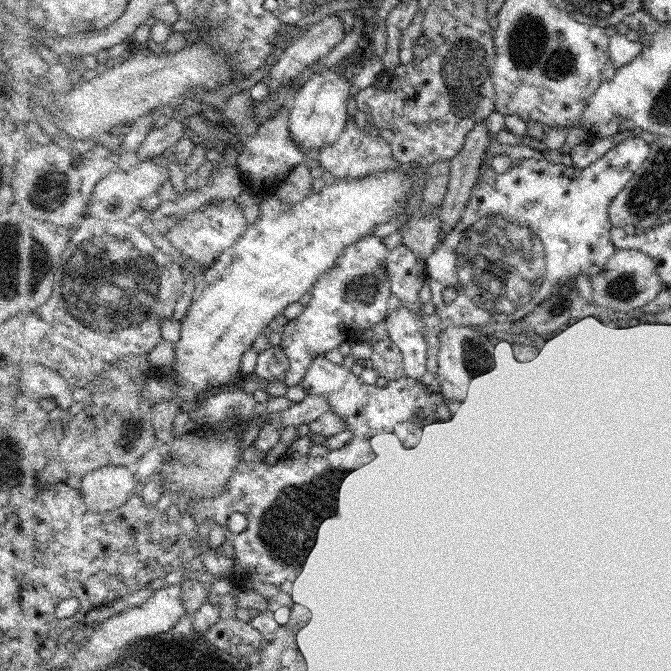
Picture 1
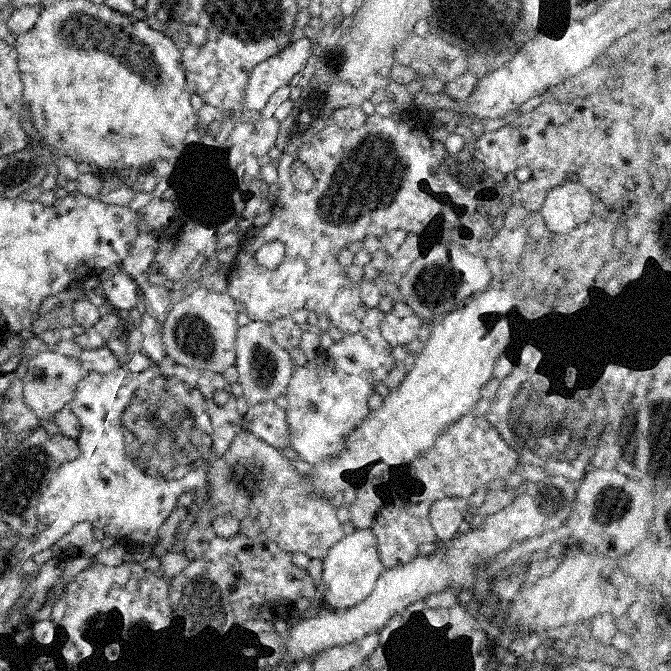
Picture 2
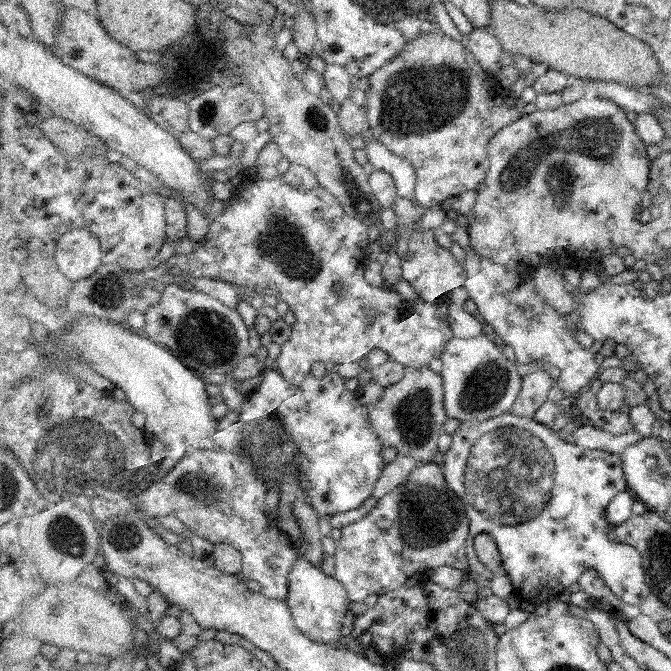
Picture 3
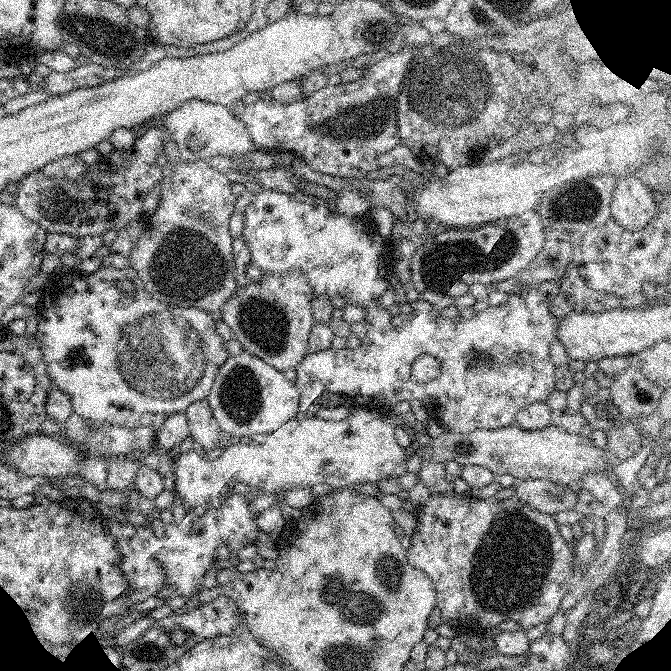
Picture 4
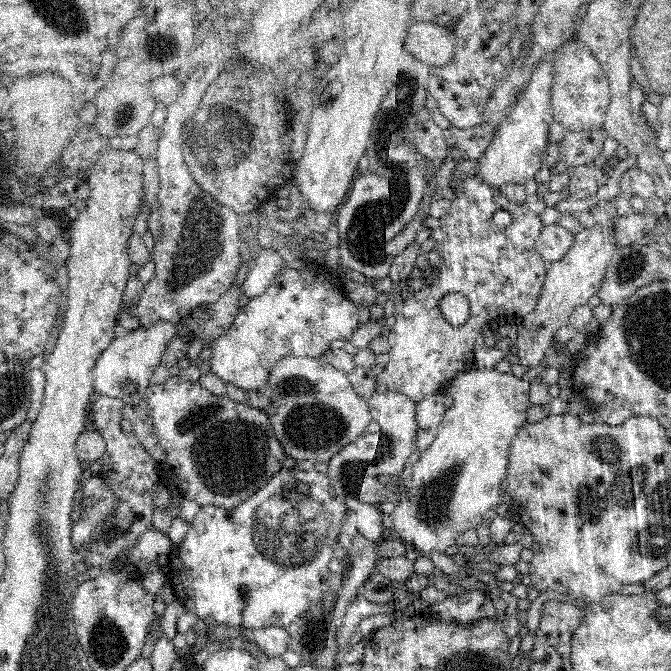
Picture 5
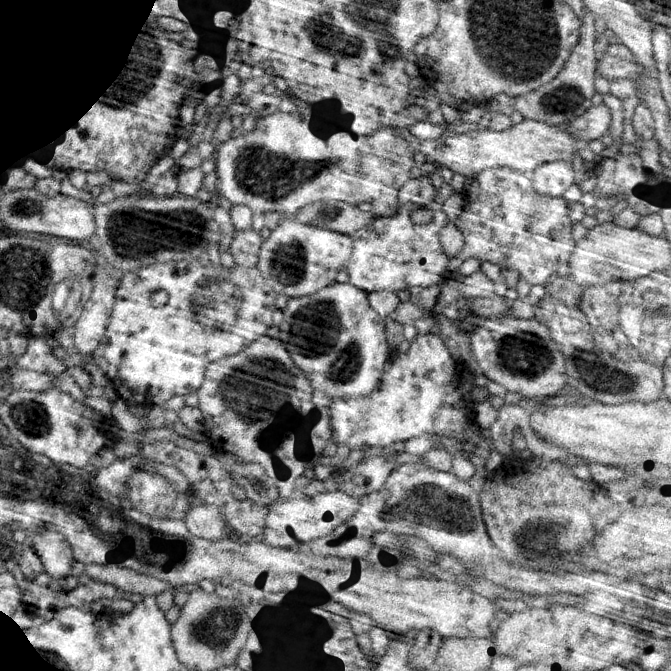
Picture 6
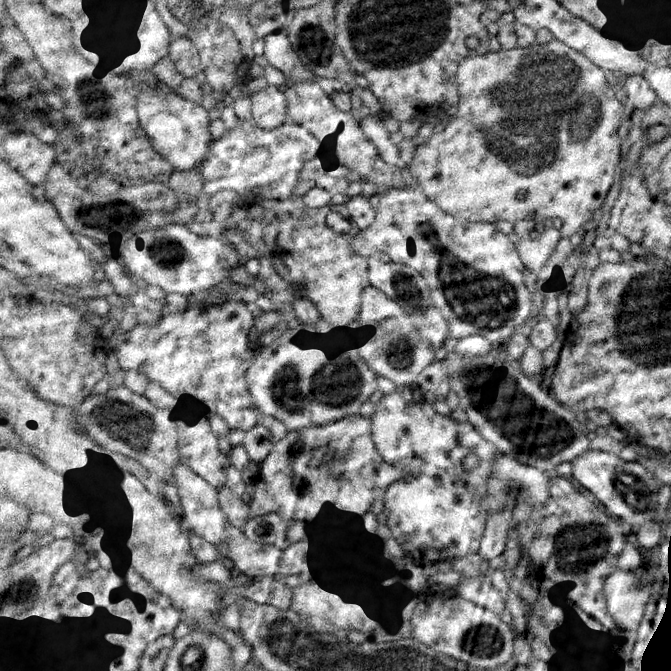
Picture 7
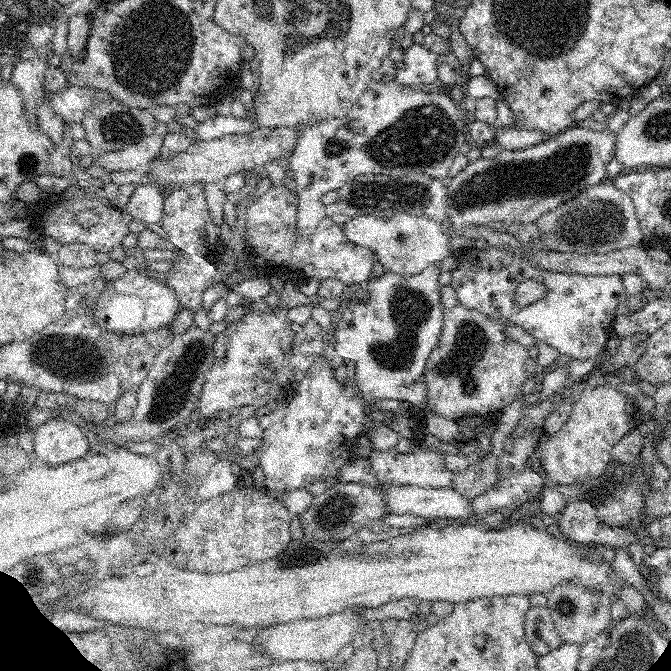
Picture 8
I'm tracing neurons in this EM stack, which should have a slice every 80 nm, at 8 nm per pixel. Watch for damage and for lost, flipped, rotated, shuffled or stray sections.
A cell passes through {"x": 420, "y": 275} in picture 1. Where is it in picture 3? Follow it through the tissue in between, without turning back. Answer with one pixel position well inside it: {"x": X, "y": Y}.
{"x": 398, "y": 472}

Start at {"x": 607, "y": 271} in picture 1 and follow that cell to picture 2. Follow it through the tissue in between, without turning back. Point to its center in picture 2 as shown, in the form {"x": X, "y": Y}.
{"x": 50, "y": 379}

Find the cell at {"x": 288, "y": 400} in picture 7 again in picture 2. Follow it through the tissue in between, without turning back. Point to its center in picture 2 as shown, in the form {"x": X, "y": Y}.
{"x": 263, "y": 370}

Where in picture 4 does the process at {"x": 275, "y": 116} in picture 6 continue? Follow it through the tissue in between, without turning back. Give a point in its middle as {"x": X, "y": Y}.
{"x": 273, "y": 456}

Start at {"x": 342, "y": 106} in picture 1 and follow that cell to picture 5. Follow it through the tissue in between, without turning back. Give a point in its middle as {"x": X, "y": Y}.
{"x": 123, "y": 372}

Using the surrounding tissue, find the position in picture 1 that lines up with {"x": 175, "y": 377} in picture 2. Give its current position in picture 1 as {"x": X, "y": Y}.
{"x": 493, "y": 314}

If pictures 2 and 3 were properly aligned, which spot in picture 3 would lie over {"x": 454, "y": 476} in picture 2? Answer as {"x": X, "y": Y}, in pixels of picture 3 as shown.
{"x": 219, "y": 513}

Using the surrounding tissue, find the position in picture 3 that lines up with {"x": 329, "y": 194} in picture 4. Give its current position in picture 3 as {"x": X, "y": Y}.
{"x": 276, "y": 463}

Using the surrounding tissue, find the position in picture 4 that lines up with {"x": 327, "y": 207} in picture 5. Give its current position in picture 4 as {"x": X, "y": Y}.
{"x": 450, "y": 215}

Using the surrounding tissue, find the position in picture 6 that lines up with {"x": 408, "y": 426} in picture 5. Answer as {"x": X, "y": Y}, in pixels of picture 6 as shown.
{"x": 325, "y": 230}

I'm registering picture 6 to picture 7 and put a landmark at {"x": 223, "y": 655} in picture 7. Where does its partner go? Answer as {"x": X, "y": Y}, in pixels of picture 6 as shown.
{"x": 206, "y": 609}

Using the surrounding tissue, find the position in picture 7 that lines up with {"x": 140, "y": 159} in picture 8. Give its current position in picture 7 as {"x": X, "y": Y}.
{"x": 301, "y": 83}

